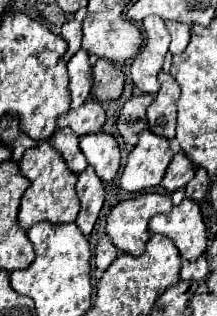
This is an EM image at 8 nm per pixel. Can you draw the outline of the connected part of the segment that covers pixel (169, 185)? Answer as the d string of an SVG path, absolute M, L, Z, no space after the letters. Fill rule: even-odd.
M177 152L177 154L173 154L173 160L167 166L167 172L161 180L161 186L167 192L175 192L179 188L185 188L185 184L193 178L193 174L195 174L195 170L193 170L191 160L183 152Z

